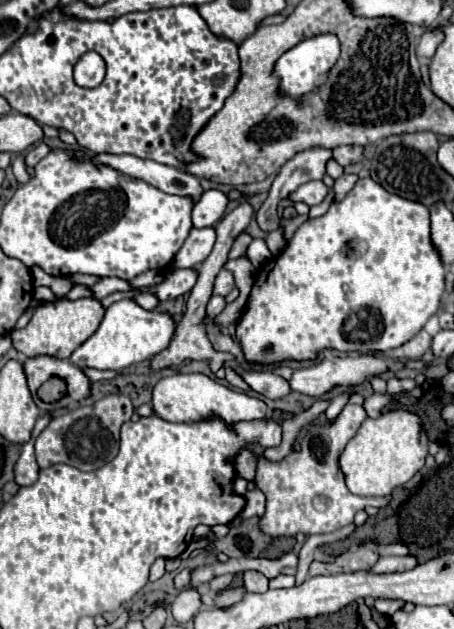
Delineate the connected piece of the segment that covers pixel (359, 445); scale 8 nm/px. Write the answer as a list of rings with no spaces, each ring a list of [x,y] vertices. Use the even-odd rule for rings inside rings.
[[[390,410],[382,416],[366,418],[340,456],[346,486],[358,496],[390,496],[394,488],[404,486],[422,466],[428,454],[428,436],[416,414]]]

